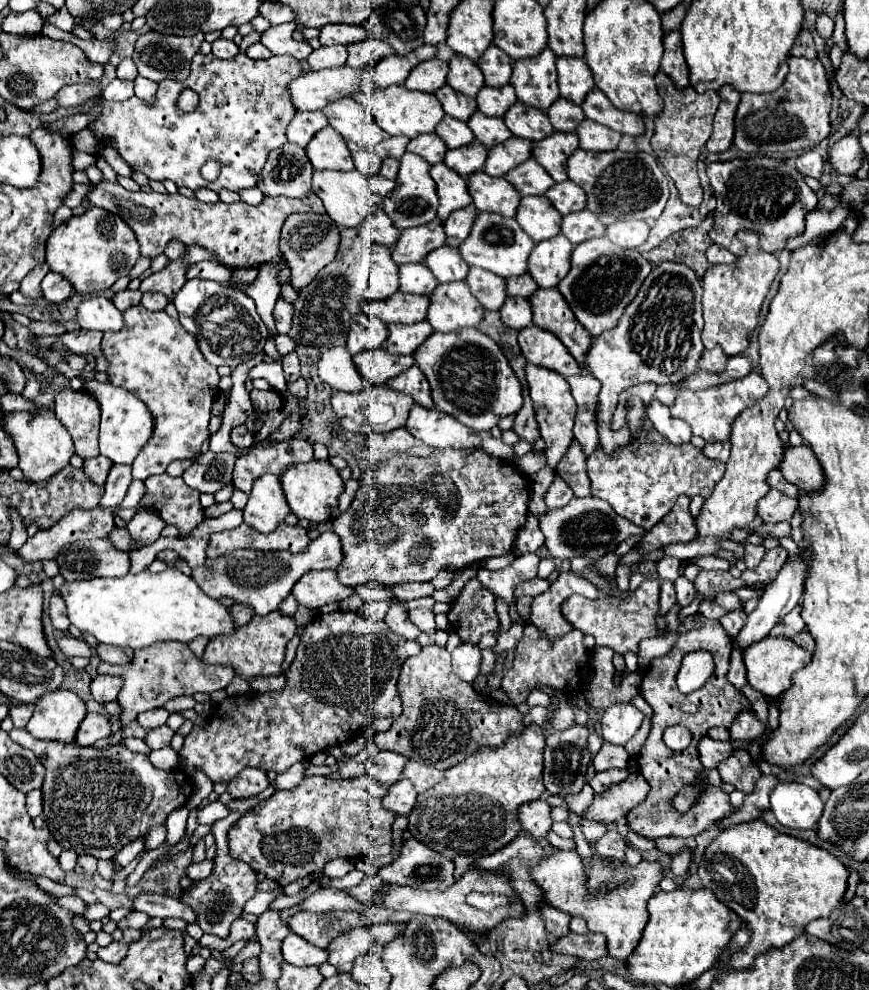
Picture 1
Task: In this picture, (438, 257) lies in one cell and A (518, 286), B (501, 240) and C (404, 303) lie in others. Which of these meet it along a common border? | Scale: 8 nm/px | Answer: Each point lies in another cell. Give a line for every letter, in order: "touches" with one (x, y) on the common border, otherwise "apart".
A: apart
B: touches (462, 257)
C: apart

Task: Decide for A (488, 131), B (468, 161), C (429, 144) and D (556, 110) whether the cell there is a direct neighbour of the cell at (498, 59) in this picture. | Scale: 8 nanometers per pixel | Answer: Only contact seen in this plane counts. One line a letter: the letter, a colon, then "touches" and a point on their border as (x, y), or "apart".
A: apart
B: apart
C: apart
D: apart

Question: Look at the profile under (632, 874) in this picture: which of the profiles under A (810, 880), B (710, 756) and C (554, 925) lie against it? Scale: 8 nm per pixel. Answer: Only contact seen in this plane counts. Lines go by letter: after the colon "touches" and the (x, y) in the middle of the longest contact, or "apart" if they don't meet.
A: apart
B: apart
C: touches (560, 910)

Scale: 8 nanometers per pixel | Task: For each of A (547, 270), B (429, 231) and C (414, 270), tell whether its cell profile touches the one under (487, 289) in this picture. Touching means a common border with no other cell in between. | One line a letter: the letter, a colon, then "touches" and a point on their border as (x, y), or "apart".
A: apart
B: apart
C: apart

